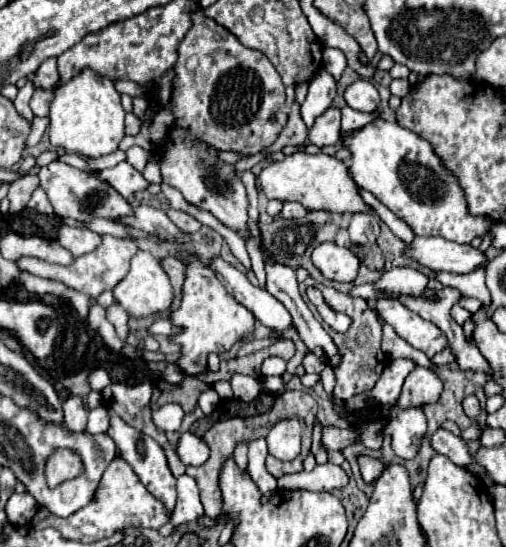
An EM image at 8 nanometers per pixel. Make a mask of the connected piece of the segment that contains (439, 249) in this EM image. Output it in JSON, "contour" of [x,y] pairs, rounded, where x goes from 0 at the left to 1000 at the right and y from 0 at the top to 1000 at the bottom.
{"contour":[[[820,433],[796,455],[796,466],[844,492],[887,499],[931,499],[958,477],[947,455],[879,441],[875,433]]]}

